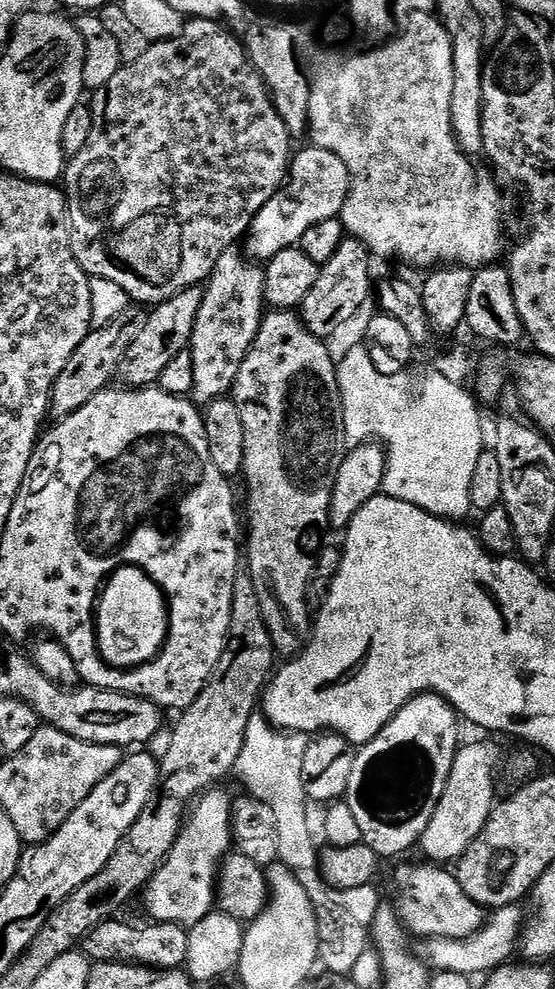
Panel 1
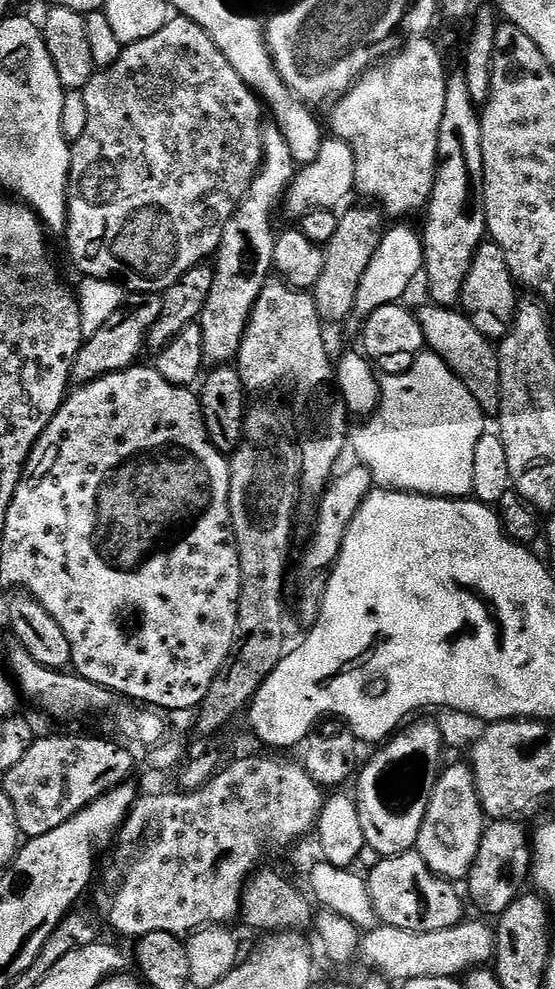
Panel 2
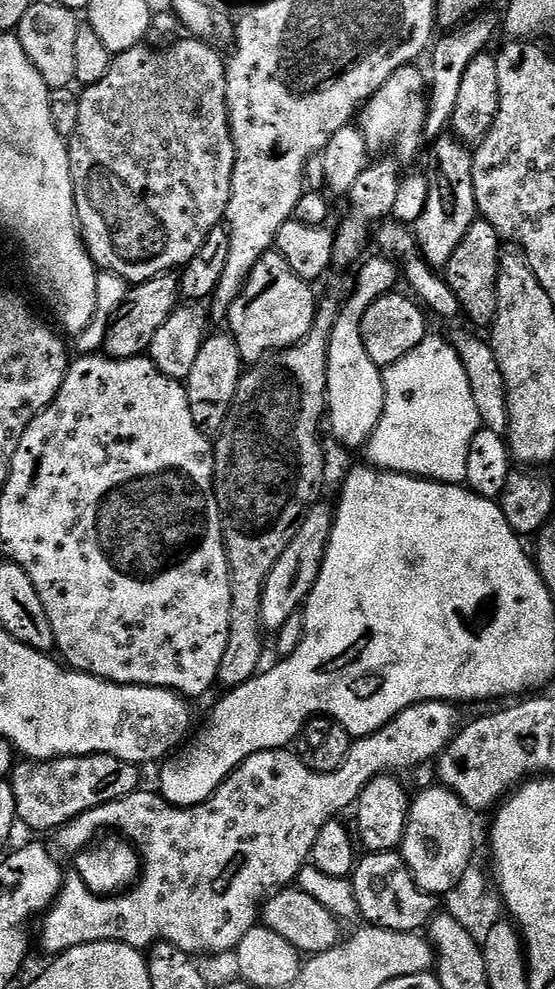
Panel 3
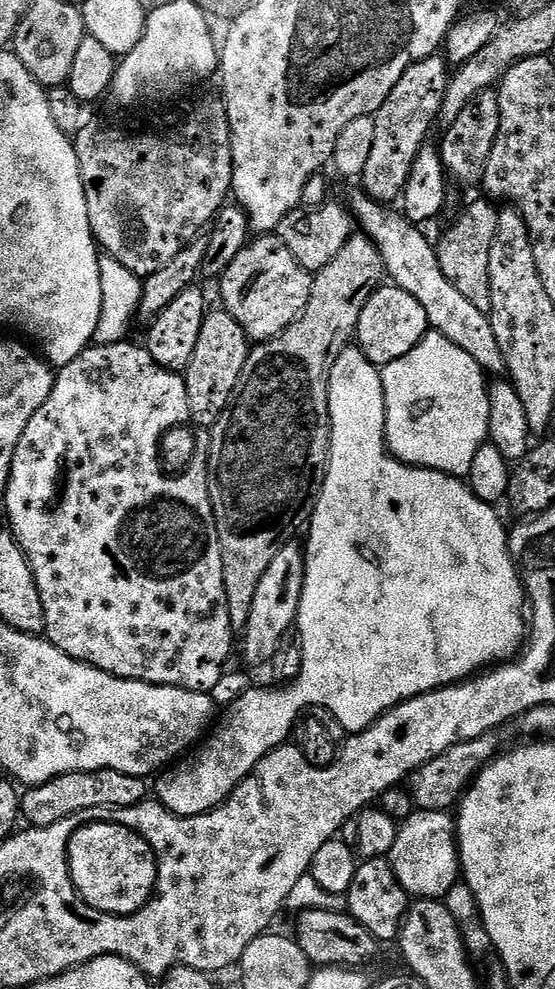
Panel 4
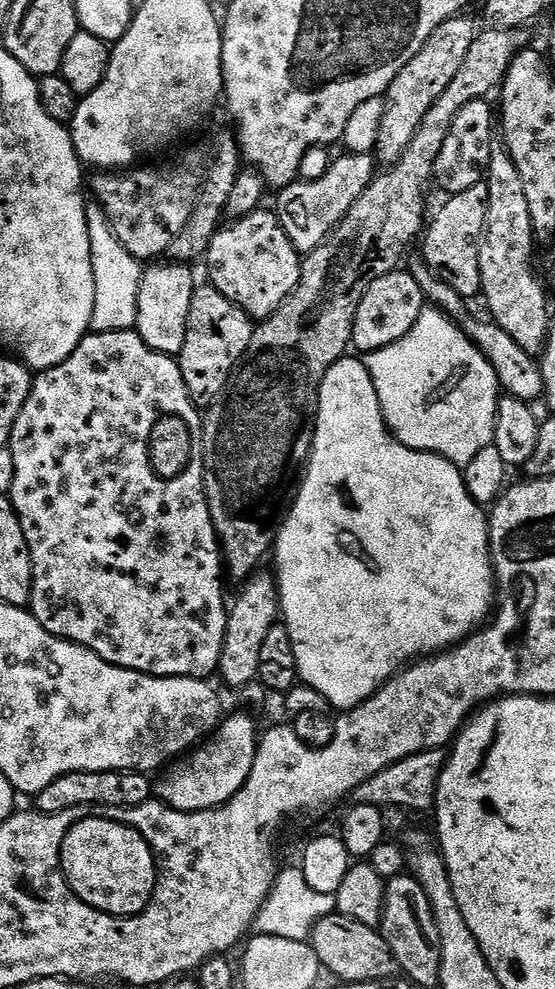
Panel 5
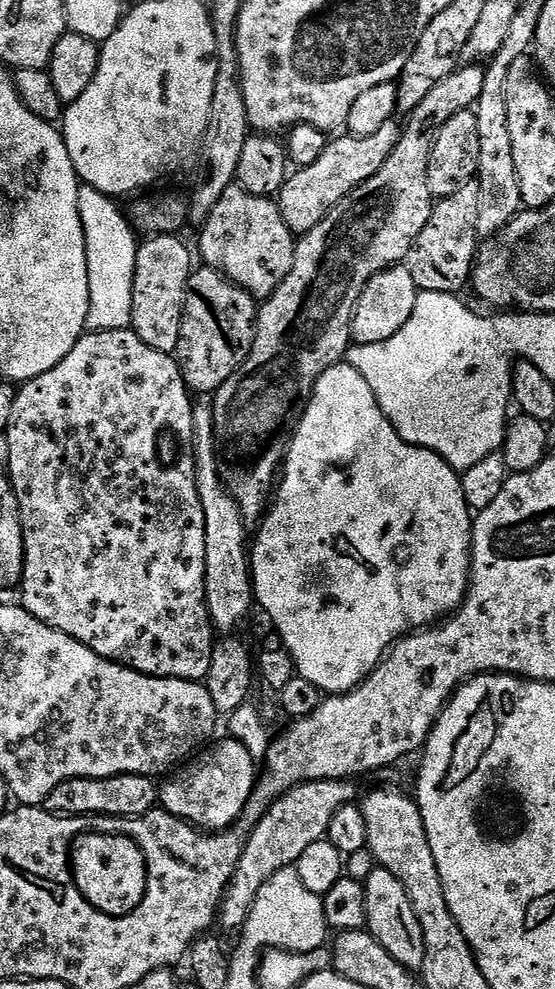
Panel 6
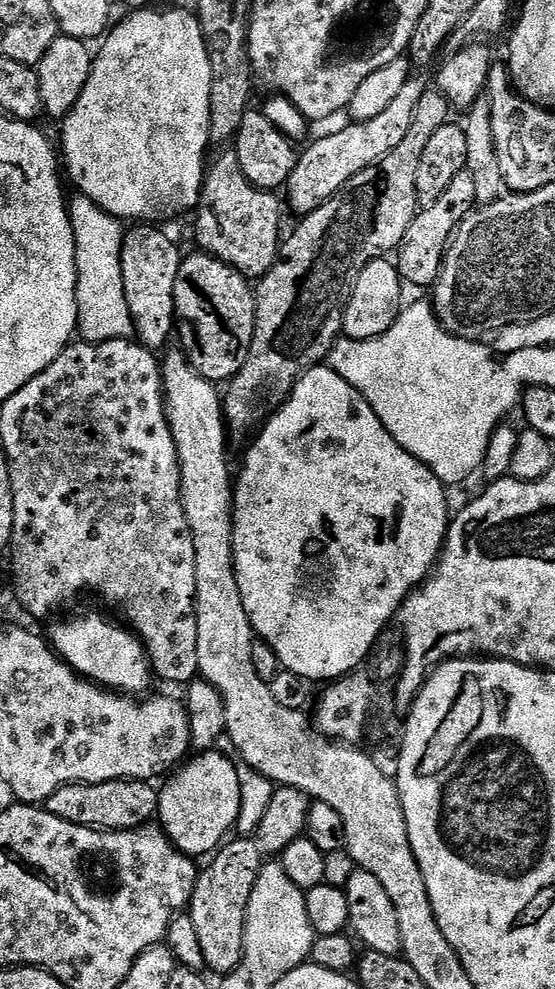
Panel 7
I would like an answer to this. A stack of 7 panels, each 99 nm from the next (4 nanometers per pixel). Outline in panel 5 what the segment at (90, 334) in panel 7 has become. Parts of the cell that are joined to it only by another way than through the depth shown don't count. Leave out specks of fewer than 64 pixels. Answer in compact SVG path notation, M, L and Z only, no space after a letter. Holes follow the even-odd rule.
M92 202L88 209L88 233L90 234L90 258L94 266L94 314L92 332L127 332L135 329L138 318L138 290L142 275L141 261L135 260L118 242L106 214L99 204Z

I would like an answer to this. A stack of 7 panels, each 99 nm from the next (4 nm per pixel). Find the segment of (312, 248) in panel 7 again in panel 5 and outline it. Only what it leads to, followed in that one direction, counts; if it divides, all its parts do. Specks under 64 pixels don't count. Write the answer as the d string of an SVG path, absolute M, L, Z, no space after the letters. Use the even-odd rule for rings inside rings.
M489 27L487 29L488 32L481 31L479 35L477 35L476 40L470 46L470 54L466 54L466 62L462 62L461 68L458 69L458 74L454 74L454 82L450 82L450 86L446 86L446 91L442 94L442 98L438 98L438 102L434 102L434 106L430 106L430 110L426 110L426 118L422 118L421 124L418 125L418 130L414 134L414 142L410 142L410 146L406 150L406 154L402 154L402 158L398 161L397 164L391 165L387 170L381 171L379 174L372 177L372 184L370 186L366 186L366 190L363 194L358 198L358 202L354 202L354 206L350 206L350 210L346 214L346 218L342 218L342 222L338 225L332 233L330 233L326 239L322 242L322 246L318 246L315 248L313 252L307 253L303 257L301 266L300 266L300 281L298 282L298 286L296 289L291 292L291 294L286 298L286 302L282 302L282 306L278 306L278 310L271 316L268 320L261 320L259 323L255 325L253 334L252 334L252 341L250 342L250 346L248 347L248 355L245 359L241 360L236 371L232 373L231 380L228 381L227 388L224 389L224 394L222 399L217 403L215 406L209 407L207 409L206 415L203 417L204 421L204 493L206 494L206 498L208 499L208 505L210 506L210 514L212 515L212 521L214 522L214 526L216 527L216 535L220 537L220 547L222 549L222 564L223 567L226 569L227 575L231 577L233 576L234 579L240 580L239 582L244 582L249 579L257 571L256 568L259 566L260 563L263 562L264 559L269 559L270 553L273 551L274 545L276 543L276 535L280 532L280 526L284 523L286 517L288 517L288 511L292 508L292 501L294 499L294 489L297 487L298 484L298 477L301 475L302 469L307 465L309 456L312 455L312 439L314 438L314 434L316 433L316 412L318 411L318 402L320 401L320 387L322 386L322 378L326 378L326 370L330 370L330 366L334 366L334 362L338 362L339 360L344 359L346 353L349 351L351 342L352 342L352 327L354 326L354 314L358 314L358 302L362 302L362 294L367 290L369 286L372 285L374 281L378 278L382 278L386 274L390 274L391 272L397 271L401 267L400 259L404 256L404 251L407 250L408 247L411 246L412 243L417 243L418 237L423 233L426 227L426 212L424 216L424 195L428 192L428 183L431 185L433 183L433 168L435 163L438 161L438 154L441 153L442 144L446 140L447 132L450 130L451 124L454 122L455 116L458 114L460 110L467 103L474 102L475 100L483 100L489 94L487 92L495 93L497 89L501 87L504 83L504 76L508 72L509 66L512 64L512 59L518 55L518 53L524 49L529 47L528 44L528 36L527 31L518 29L518 28L494 28Z

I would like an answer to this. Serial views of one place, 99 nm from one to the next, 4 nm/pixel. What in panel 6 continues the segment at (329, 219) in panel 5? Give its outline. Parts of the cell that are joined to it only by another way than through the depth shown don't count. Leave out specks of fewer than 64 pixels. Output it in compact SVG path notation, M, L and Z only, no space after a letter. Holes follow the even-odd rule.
M389 122L386 126L382 126L382 130L378 130L378 134L337 135L335 137L337 140L333 139L326 144L313 165L297 167L284 181L282 190L278 194L280 213L290 231L293 234L303 234L314 230L314 226L318 226L318 222L322 222L326 214L330 214L333 206L342 202L342 198L346 198L355 188L362 186L366 178L374 178L382 162L386 162L394 146L398 146L401 131L399 123L396 125L396 122Z

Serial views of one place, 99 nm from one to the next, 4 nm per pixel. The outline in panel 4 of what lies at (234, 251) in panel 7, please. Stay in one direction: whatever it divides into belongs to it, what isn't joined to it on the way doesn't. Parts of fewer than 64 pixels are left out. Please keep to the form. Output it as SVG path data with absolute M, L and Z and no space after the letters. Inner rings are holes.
M279 234L257 235L249 239L248 244L232 259L218 278L220 296L224 299L223 309L240 323L249 341L263 342L269 336L277 336L286 326L299 319L306 302L310 302L312 277L313 273L306 271L298 262L298 258L290 254L290 246L282 242Z

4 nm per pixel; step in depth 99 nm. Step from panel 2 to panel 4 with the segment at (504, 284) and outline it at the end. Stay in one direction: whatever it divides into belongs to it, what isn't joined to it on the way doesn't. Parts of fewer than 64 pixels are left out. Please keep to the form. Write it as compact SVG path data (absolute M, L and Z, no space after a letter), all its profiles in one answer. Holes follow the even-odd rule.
M491 199L472 200L460 212L460 217L444 232L444 237L436 244L438 262L446 278L450 278L478 310L488 312L490 302L490 246L494 242L494 234L498 230L500 217L497 205Z

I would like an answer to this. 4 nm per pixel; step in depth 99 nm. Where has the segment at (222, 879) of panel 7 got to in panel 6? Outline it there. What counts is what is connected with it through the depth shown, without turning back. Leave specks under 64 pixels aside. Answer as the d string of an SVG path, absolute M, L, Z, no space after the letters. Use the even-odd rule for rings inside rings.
M351 779L347 780L311 780L305 784L294 786L282 798L278 798L266 810L266 814L253 826L252 831L247 833L242 856L236 867L232 880L228 883L228 888L224 892L224 899L220 902L218 913L219 927L243 929L248 923L248 915L256 901L263 884L268 879L273 878L283 868L291 868L302 858L302 853L309 846L314 846L314 842L325 839L330 830L330 821L342 806L353 803L357 799L356 788Z

